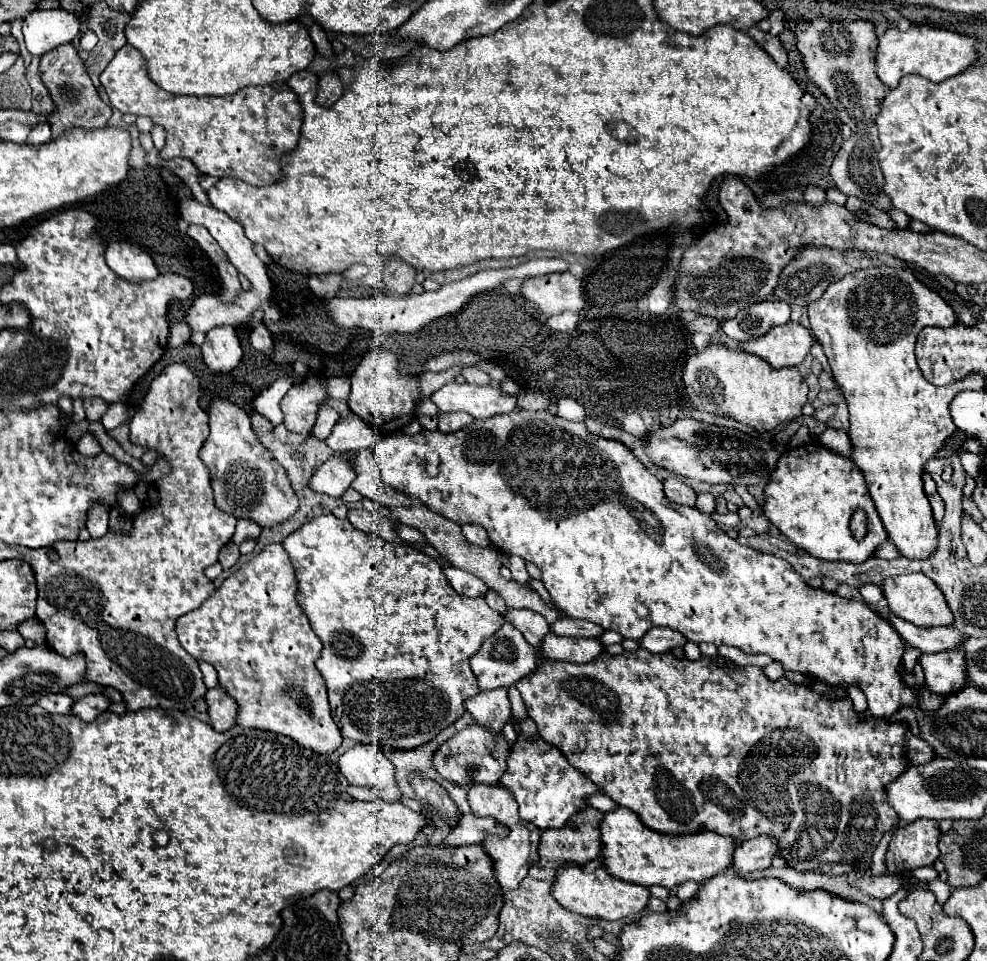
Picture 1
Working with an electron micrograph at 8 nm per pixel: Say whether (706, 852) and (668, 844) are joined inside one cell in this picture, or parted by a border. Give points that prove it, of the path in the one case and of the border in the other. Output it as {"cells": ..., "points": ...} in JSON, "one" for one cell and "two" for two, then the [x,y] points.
{"cells":"one","points":[[684,855]]}

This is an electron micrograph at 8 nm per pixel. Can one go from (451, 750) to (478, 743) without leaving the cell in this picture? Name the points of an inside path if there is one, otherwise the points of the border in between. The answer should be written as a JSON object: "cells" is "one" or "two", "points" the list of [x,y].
{"cells":"one","points":[[456,743],[466,746]]}

